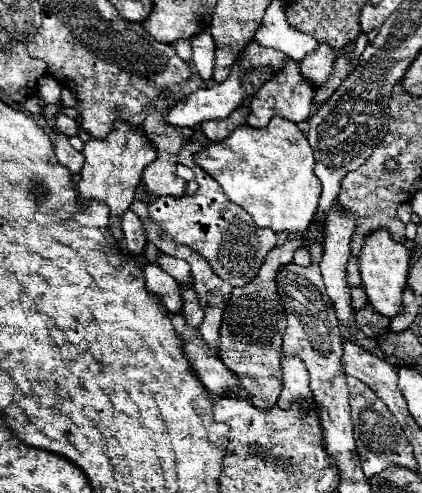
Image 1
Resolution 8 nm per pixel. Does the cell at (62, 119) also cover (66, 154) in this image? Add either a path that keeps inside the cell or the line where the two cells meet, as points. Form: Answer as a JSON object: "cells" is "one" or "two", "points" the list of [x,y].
{"cells":"two","points":[[54,128],[58,129],[58,131],[61,131],[66,137],[69,137]]}

